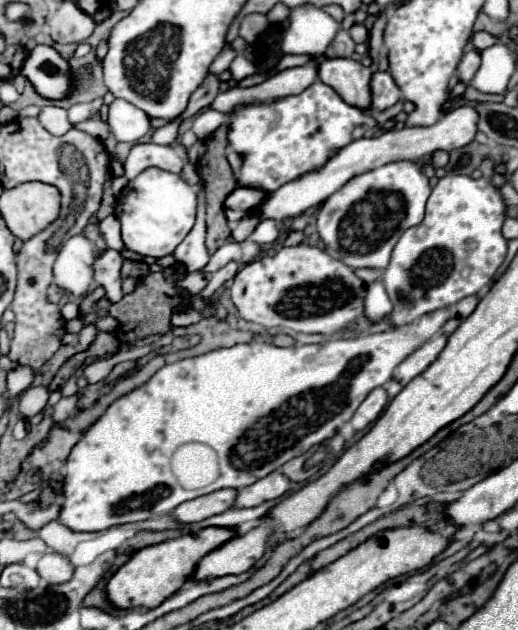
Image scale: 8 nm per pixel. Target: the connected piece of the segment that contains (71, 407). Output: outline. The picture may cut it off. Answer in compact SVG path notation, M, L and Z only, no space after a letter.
M71 396L71 398L61 398L61 400L55 404L53 414L51 414L53 424L59 424L59 422L63 422L63 420L71 418L75 412L77 412L77 396Z

